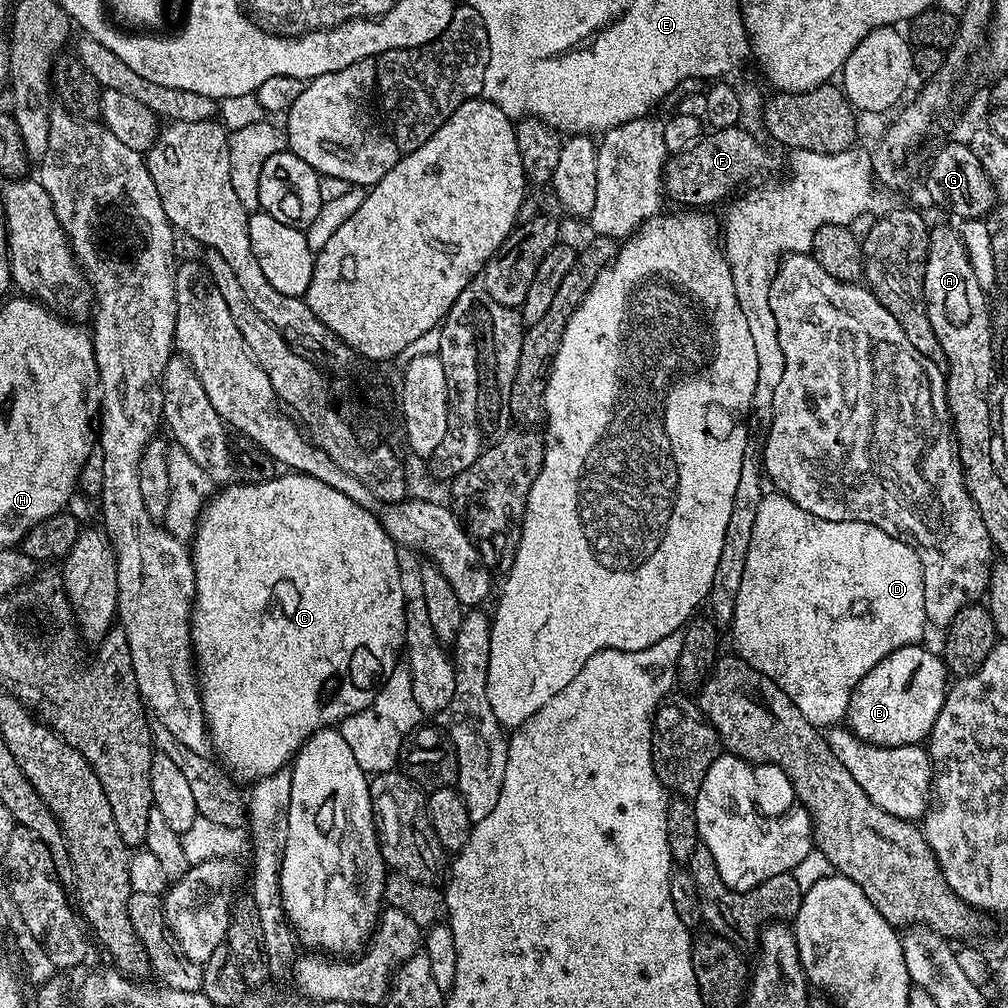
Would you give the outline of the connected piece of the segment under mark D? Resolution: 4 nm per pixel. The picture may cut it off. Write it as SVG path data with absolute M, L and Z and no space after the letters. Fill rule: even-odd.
M779 494L765 495L764 501L758 506L758 514L754 514L754 534L750 534L750 550L746 553L746 570L742 570L742 586L738 590L738 602L734 606L734 614L732 615L732 623L730 631L732 631L732 640L736 643L734 648L735 655L745 660L750 666L754 666L754 670L758 670L766 678L770 678L776 683L781 690L790 698L790 702L794 702L794 706L798 706L798 710L802 710L802 718L806 718L811 724L817 726L836 726L847 717L848 707L850 706L850 698L852 691L858 686L858 682L862 678L866 678L866 674L870 674L870 670L874 670L874 666L878 666L878 662L882 662L882 658L886 658L886 654L890 654L894 650L898 650L902 646L910 646L911 644L919 644L925 638L924 628L929 627L926 618L926 598L924 597L924 583L922 582L922 566L916 551L906 542L902 542L898 538L894 538L890 534L886 534L886 530L880 530L880 564L864 564L864 526L866 522L858 522L857 520L843 520L842 522L834 522L833 520L820 520L817 516L812 516L806 510L802 510L802 506L798 506L789 496Z

